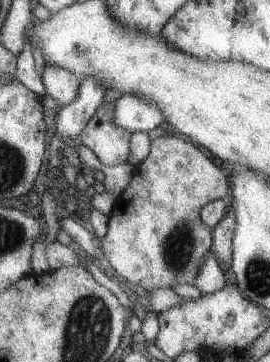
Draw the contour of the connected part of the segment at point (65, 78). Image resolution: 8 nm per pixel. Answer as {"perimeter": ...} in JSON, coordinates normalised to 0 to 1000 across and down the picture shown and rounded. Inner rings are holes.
{"perimeter":[[[167,180],[148,215],[163,251],[204,276],[215,298],[278,271],[300,218],[211,180]]]}

